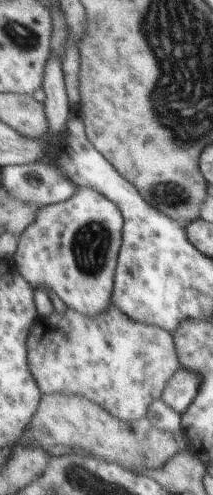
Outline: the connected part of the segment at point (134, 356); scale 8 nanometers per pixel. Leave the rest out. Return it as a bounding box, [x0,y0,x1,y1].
[28,303,182,422]

